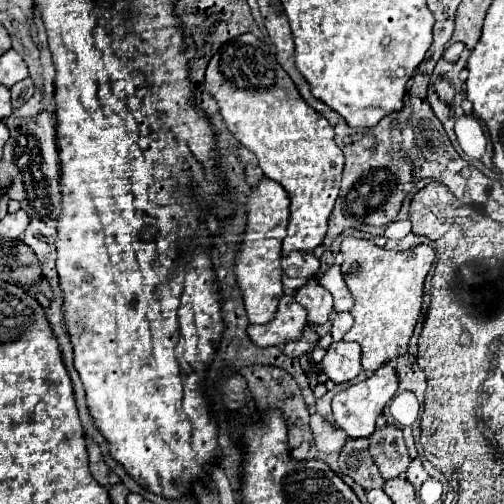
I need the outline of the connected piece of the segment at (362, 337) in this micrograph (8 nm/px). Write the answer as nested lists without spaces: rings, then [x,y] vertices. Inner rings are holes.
[[[348,236],[342,240],[340,252],[344,256],[342,276],[356,300],[350,310],[354,326],[348,330],[344,340],[354,340],[362,346],[362,368],[374,372],[382,362],[402,356],[408,350],[408,340],[422,308],[424,278],[434,262],[434,248],[418,244],[404,252],[392,252],[378,248],[372,240]]]

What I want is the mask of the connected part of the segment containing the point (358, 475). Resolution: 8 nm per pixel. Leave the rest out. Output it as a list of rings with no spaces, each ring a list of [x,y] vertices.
[[[348,438],[340,452],[338,464],[340,470],[354,478],[354,482],[358,482],[364,490],[382,488],[384,484],[384,478],[368,454],[368,438]]]

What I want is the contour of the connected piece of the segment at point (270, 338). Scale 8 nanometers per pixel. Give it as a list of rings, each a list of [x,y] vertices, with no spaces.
[[[284,294],[278,302],[274,318],[266,324],[248,324],[246,332],[254,344],[266,348],[266,346],[280,346],[288,340],[298,338],[304,326],[306,326],[304,306],[296,302],[294,294]]]

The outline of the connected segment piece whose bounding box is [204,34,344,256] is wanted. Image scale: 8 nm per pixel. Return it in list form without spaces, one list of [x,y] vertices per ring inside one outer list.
[[[242,34],[226,42],[226,46],[222,46],[212,56],[206,68],[204,86],[216,100],[226,128],[236,136],[242,146],[254,152],[264,176],[282,184],[290,196],[290,220],[286,230],[288,234],[282,240],[282,256],[290,256],[296,250],[314,252],[314,248],[322,244],[328,232],[328,216],[332,214],[344,168],[344,154],[334,142],[334,128],[322,114],[318,114],[304,102],[292,78],[276,62],[274,50],[258,40],[254,34]]]

